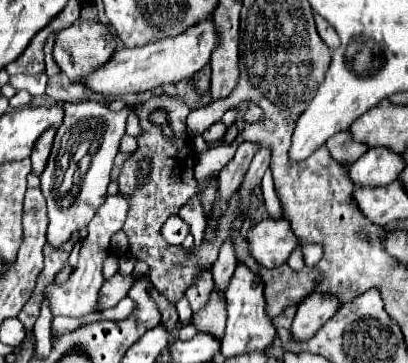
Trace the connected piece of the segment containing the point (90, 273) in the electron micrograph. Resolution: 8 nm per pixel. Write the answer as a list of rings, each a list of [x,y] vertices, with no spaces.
[[[122,193],[116,195],[108,195],[104,205],[100,205],[100,209],[96,211],[94,219],[88,225],[88,237],[82,243],[80,249],[80,263],[78,269],[68,277],[68,281],[64,283],[50,283],[44,289],[44,297],[50,303],[50,311],[52,315],[68,315],[68,317],[82,317],[86,313],[92,313],[96,309],[96,301],[98,301],[98,291],[104,283],[102,277],[102,263],[106,259],[106,253],[110,251],[110,237],[114,233],[118,233],[126,221],[126,211],[128,211],[128,199]]]

